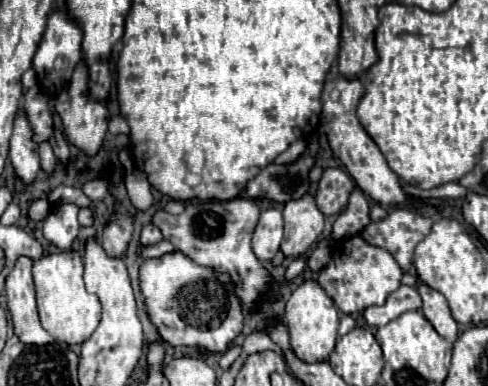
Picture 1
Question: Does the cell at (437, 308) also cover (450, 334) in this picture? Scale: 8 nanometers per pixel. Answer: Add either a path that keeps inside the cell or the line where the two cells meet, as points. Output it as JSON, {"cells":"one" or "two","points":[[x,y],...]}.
{"cells":"one","points":[[445,321]]}

